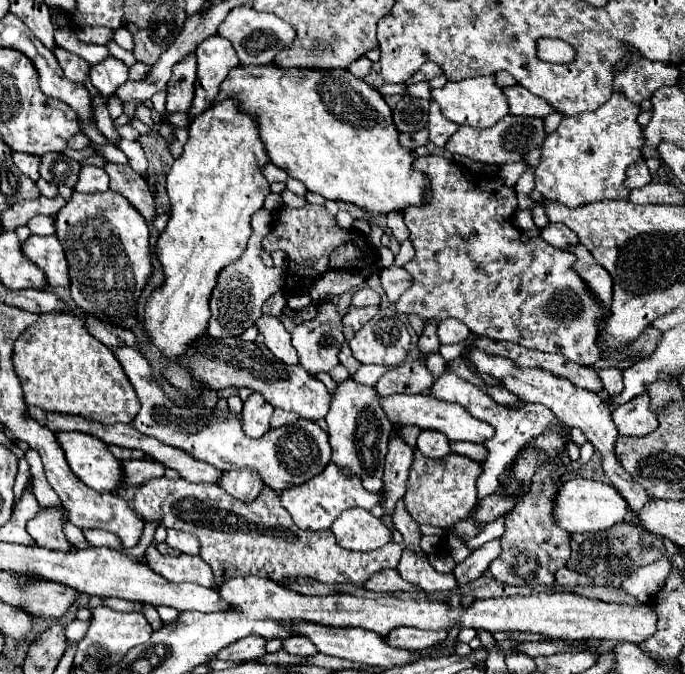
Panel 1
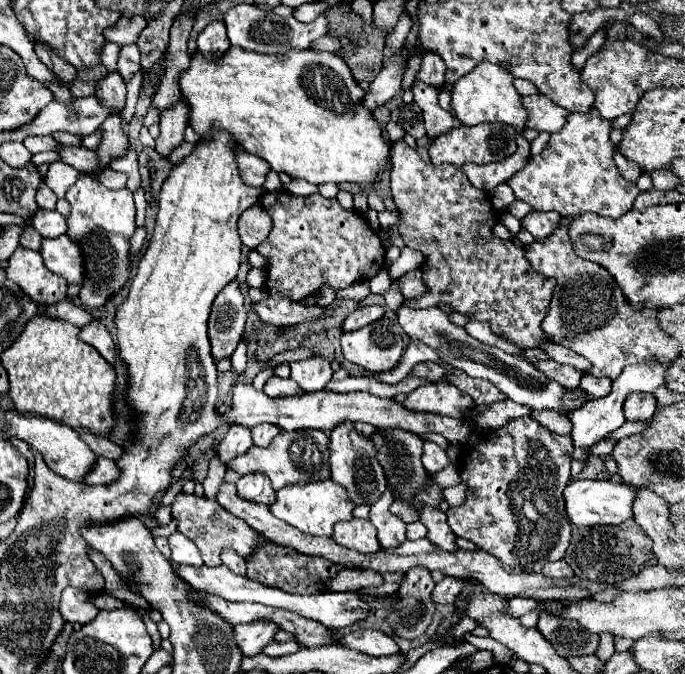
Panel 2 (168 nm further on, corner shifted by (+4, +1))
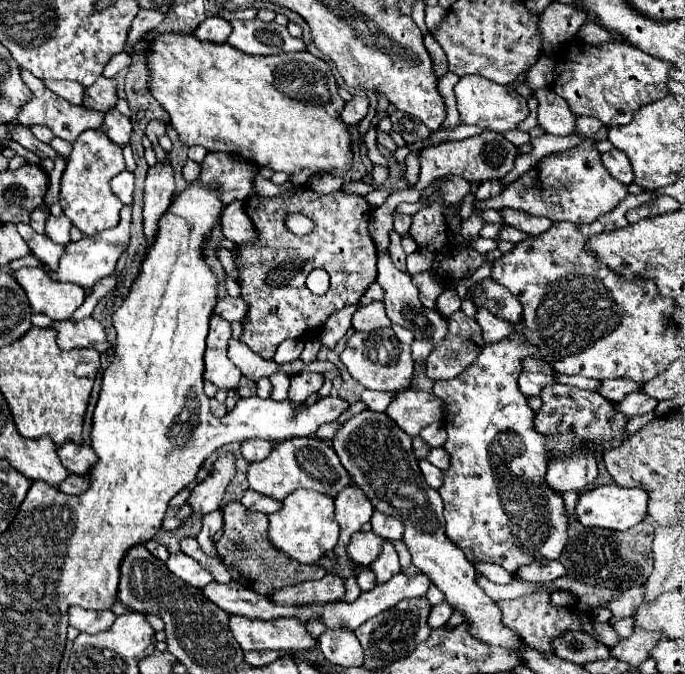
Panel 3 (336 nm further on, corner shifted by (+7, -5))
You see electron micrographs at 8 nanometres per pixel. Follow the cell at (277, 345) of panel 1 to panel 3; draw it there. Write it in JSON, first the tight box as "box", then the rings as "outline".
{"box":[271,374,289,400],"outline":[[[273,374],[271,378],[271,384],[273,384],[273,398],[275,400],[285,400],[287,398],[287,388],[289,388],[289,376],[287,374]]]}

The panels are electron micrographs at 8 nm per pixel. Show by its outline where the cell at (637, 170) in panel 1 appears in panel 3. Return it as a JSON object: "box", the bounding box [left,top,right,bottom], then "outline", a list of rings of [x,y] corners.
{"box":[601,148,633,186],"outline":[[[613,148],[607,154],[601,154],[601,160],[605,164],[605,168],[611,172],[611,176],[615,176],[617,180],[621,180],[625,186],[629,186],[633,182],[633,170],[629,160],[625,158],[625,154],[621,154],[621,150]]]}

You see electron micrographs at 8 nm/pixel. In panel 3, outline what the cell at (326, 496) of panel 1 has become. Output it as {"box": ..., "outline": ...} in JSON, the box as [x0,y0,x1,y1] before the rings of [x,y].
{"box":[269,490,341,564],"outline":[[[295,490],[285,500],[281,508],[269,514],[269,538],[277,550],[285,552],[289,558],[299,560],[301,564],[315,564],[325,552],[337,546],[341,528],[333,518],[333,498],[313,490]]]}

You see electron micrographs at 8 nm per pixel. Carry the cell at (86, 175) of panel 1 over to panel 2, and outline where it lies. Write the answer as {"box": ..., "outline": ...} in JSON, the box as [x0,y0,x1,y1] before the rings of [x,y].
{"box":[100,168,128,188],"outline":[[[108,168],[100,174],[100,182],[106,188],[126,188],[126,180],[128,180],[128,176],[124,172],[116,172],[112,168]]]}

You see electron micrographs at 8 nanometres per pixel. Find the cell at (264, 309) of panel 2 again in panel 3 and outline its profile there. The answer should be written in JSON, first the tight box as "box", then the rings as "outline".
{"box":[213,296,249,322],"outline":[[[225,296],[225,298],[219,298],[217,300],[217,306],[215,306],[213,312],[215,314],[221,314],[229,322],[245,322],[247,312],[249,312],[249,306],[245,304],[243,298]]]}

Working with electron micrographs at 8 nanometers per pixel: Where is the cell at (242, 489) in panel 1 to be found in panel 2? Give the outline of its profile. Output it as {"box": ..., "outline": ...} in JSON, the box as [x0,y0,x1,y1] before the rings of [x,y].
{"box":[236,474,276,506],"outline":[[[246,474],[238,480],[236,486],[238,486],[238,496],[242,500],[252,500],[268,506],[274,502],[276,492],[264,474]]]}

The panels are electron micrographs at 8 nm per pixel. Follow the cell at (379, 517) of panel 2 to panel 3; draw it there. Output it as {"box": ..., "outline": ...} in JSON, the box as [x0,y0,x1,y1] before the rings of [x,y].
{"box":[371,540,401,584],"outline":[[[383,540],[383,546],[381,546],[381,552],[377,556],[377,560],[371,564],[373,572],[377,574],[377,584],[383,584],[387,580],[391,580],[399,570],[401,570],[401,564],[399,564],[399,554],[393,546],[391,540]]]}

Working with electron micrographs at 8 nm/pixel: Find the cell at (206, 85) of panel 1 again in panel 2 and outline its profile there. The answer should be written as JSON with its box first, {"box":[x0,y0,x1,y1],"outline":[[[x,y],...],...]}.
{"box":[198,20,230,58],"outline":[[[222,20],[210,22],[200,34],[198,34],[198,52],[204,54],[206,58],[212,54],[222,54],[230,48],[226,28]]]}

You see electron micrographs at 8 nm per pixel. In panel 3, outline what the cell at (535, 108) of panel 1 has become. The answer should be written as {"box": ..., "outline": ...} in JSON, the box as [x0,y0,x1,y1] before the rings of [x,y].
{"box":[537,88,575,136],"outline":[[[551,88],[549,90],[537,90],[537,122],[539,128],[543,128],[547,134],[555,136],[569,136],[573,132],[575,114],[571,114],[567,102],[557,96]]]}

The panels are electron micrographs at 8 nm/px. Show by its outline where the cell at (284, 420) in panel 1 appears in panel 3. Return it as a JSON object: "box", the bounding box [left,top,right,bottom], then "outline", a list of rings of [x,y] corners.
{"box":[241,440,273,462],"outline":[[[245,440],[241,444],[241,454],[247,462],[263,460],[265,456],[269,456],[271,450],[273,450],[273,444],[267,442],[267,440]]]}

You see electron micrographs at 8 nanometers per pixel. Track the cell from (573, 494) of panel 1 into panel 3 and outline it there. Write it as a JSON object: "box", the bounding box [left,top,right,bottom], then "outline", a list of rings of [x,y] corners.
{"box":[575,484,647,530],"outline":[[[617,484],[611,486],[597,486],[593,490],[581,492],[579,500],[575,504],[575,518],[583,526],[599,526],[599,528],[611,528],[611,530],[627,530],[647,516],[647,494],[639,488],[621,488]]]}

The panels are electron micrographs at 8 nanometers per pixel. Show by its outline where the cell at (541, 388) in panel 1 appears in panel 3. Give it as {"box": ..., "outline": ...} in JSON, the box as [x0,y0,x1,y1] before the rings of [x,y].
{"box":[377,252,449,346],"outline":[[[377,252],[379,260],[377,260],[377,270],[379,270],[379,276],[377,276],[377,282],[383,286],[385,290],[385,298],[383,298],[383,304],[385,304],[385,310],[387,310],[387,316],[391,318],[393,324],[399,324],[407,330],[411,330],[415,334],[415,340],[429,340],[433,346],[437,346],[449,332],[449,326],[447,326],[447,320],[437,312],[437,310],[429,310],[425,308],[421,302],[419,302],[419,292],[417,288],[413,286],[411,282],[411,276],[407,272],[401,272],[393,266],[391,258],[387,252]]]}

